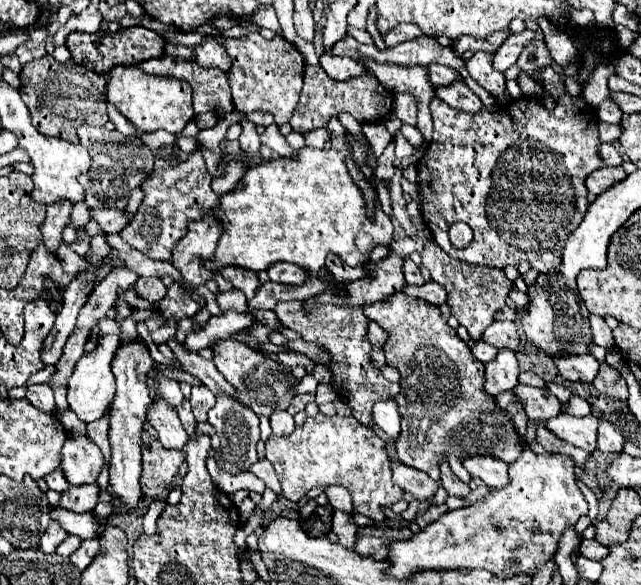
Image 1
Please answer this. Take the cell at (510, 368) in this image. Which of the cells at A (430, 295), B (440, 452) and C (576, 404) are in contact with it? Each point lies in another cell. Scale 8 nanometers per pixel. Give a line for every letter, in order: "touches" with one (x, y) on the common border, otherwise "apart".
A: apart
B: touches (484, 382)
C: apart

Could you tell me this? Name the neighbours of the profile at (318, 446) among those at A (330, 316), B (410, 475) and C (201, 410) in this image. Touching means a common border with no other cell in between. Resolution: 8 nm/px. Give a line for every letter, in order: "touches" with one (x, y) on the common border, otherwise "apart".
A: touches (359, 420)
B: touches (390, 469)
C: apart

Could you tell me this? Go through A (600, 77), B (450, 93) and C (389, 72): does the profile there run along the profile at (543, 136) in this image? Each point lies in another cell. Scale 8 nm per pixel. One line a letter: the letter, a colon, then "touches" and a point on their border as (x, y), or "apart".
A: touches (586, 102)
B: touches (456, 107)
C: touches (431, 118)

